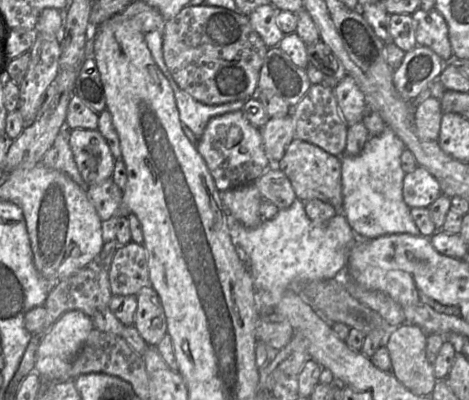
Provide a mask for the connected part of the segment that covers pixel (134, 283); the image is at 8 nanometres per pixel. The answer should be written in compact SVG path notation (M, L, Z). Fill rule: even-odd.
M131 241L125 246L118 247L110 266L109 282L113 296L136 296L142 288L151 287L148 255L143 245Z

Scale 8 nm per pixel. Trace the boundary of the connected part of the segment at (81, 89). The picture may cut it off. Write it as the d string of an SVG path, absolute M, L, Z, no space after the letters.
M91 37L86 42L85 56L86 58L81 65L76 79L74 92L87 107L96 113L101 113L106 110L106 97L100 73L93 59Z

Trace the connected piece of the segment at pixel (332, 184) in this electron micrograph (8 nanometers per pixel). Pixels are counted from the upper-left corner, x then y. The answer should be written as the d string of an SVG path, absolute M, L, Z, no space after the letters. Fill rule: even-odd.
M295 138L288 146L284 157L274 166L277 166L287 176L297 199L303 202L318 199L332 205L337 212L342 212L342 166L340 157L330 155L313 144Z

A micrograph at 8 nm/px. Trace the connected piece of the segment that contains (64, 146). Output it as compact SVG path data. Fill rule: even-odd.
M62 129L53 145L47 150L41 164L66 173L75 183L86 190L86 185L75 163L69 144L70 129Z

